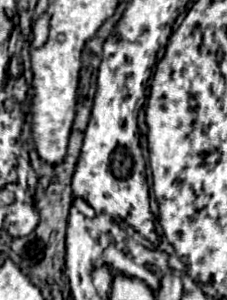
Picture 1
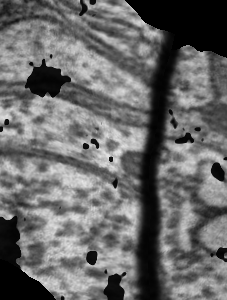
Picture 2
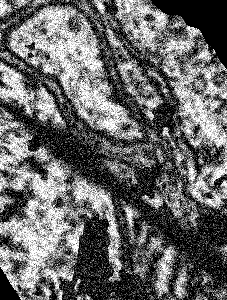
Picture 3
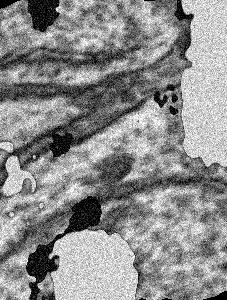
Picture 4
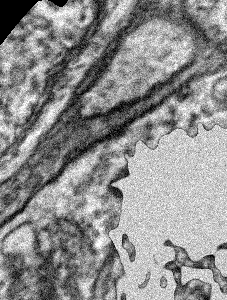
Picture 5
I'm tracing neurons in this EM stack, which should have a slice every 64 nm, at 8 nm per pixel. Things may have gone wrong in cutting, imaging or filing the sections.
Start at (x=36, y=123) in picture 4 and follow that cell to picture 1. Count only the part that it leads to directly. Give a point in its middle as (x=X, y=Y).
(x=76, y=3)

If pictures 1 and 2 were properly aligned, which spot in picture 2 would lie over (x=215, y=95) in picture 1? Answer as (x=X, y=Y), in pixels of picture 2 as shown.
(x=38, y=216)

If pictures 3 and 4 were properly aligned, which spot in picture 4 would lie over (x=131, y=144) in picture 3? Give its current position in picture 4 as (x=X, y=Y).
(x=97, y=109)

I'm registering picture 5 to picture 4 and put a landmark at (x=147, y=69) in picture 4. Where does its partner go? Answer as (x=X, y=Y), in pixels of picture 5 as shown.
(x=19, y=172)

